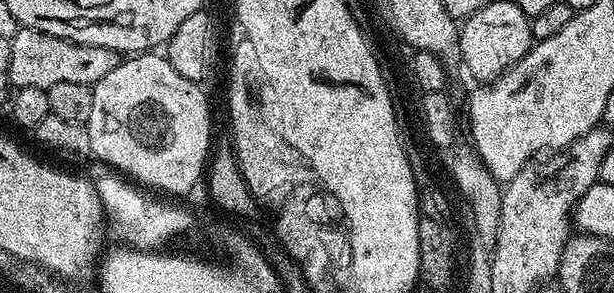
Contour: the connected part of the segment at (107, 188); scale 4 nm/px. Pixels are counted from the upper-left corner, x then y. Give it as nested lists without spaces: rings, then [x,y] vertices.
[[[95,161],[91,165],[86,173],[87,179],[100,198],[103,217],[107,222],[109,233],[111,230],[118,239],[123,241],[121,242],[123,245],[141,250],[156,250],[161,247],[159,241],[164,242],[177,233],[190,231],[195,226],[196,218],[190,211],[150,200],[140,194],[137,187],[102,161]]]

